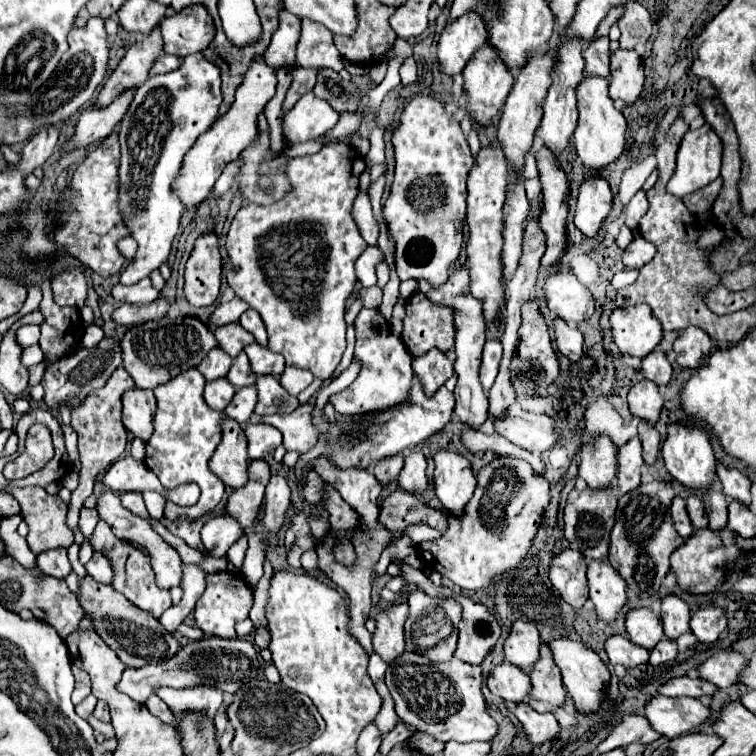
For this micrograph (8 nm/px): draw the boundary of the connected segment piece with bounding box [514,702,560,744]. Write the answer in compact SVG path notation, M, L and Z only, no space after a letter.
M526 702L516 704L514 716L522 722L528 738L530 738L534 744L542 744L544 740L552 740L552 738L560 732L560 726L558 726L556 718L554 718L550 712L540 714L540 712L532 710Z

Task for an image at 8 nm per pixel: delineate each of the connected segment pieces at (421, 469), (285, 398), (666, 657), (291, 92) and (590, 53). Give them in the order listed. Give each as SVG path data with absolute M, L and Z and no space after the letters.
M408 452L404 458L404 468L398 476L400 488L404 488L410 494L424 494L428 488L426 478L426 458L422 452Z
M258 376L256 380L256 390L258 390L258 404L256 404L256 414L258 416L270 416L270 414L280 414L280 412L292 412L300 402L290 396L274 376Z
M660 640L656 644L656 648L650 652L650 664L652 666L662 666L662 664L668 664L676 658L676 642L674 640Z
M317 68L294 69L294 72L292 72L292 74L294 74L294 80L292 80L292 84L290 84L288 92L286 92L284 102L282 102L282 112L284 112L284 114L292 108L292 104L294 104L304 92L309 92L313 89L316 83L317 73Z
M606 36L596 38L590 46L584 48L582 56L586 60L586 72L594 74L594 76L604 76L610 78L608 72L608 64L610 64L610 48L608 48L610 40Z

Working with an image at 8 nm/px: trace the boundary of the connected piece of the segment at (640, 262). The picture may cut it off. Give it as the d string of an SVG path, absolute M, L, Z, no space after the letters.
M636 238L624 250L622 262L624 262L626 268L640 270L642 266L646 266L652 260L652 256L654 256L654 246L648 240L644 240L644 238Z

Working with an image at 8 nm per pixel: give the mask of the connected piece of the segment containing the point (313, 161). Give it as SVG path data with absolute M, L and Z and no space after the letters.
M332 144L316 154L290 158L284 172L292 188L274 204L242 206L226 238L230 262L230 270L226 272L228 286L262 316L268 330L268 350L280 352L286 364L306 368L320 380L326 380L334 372L346 350L346 300L352 296L356 282L354 262L366 250L350 214L352 200L358 192L358 176L354 174L356 158L354 148L346 144Z

